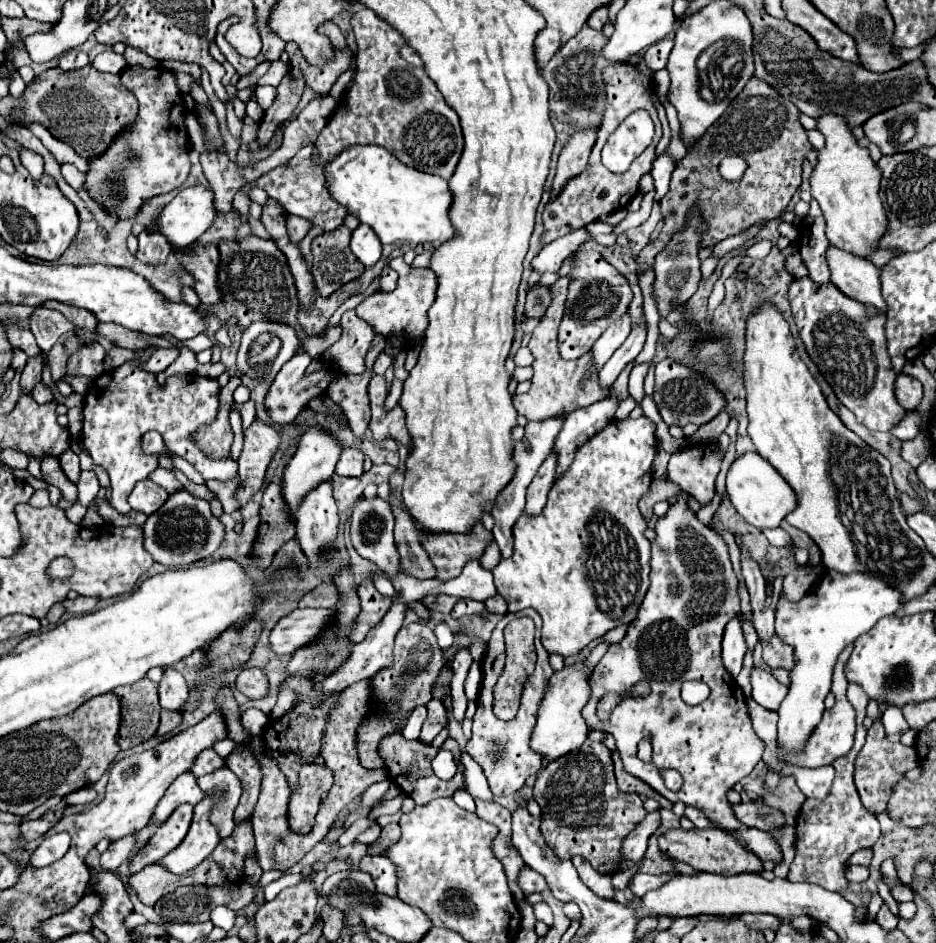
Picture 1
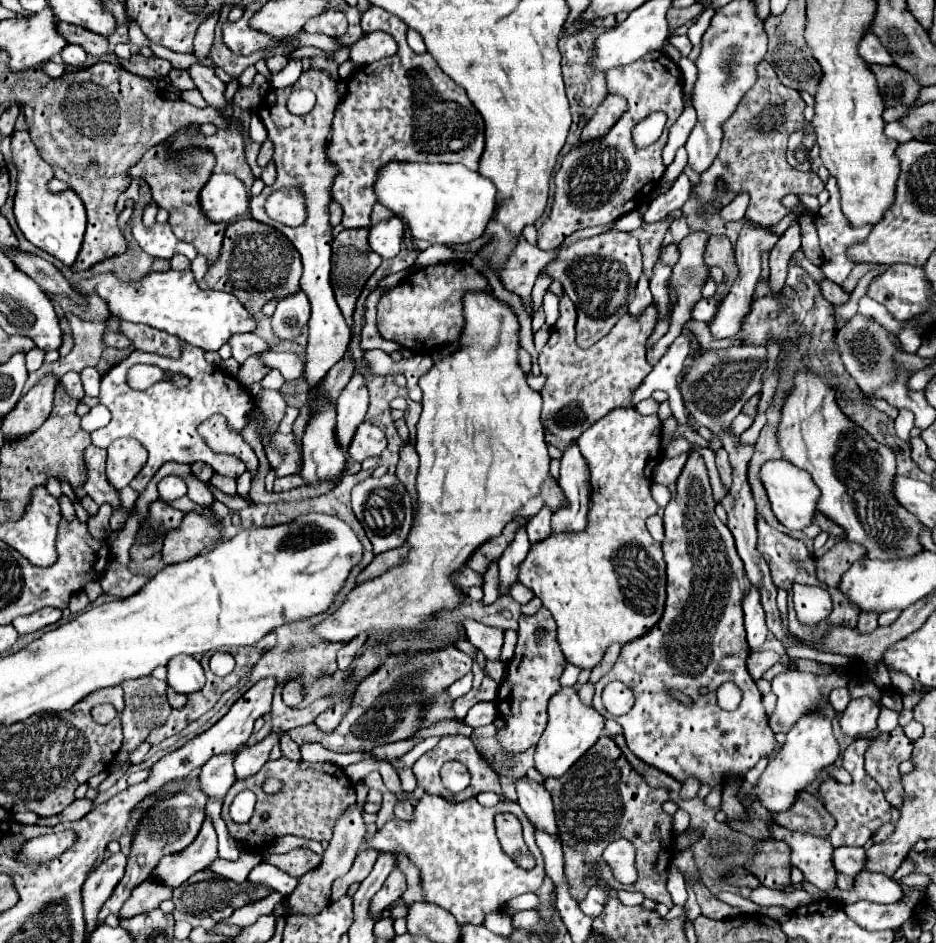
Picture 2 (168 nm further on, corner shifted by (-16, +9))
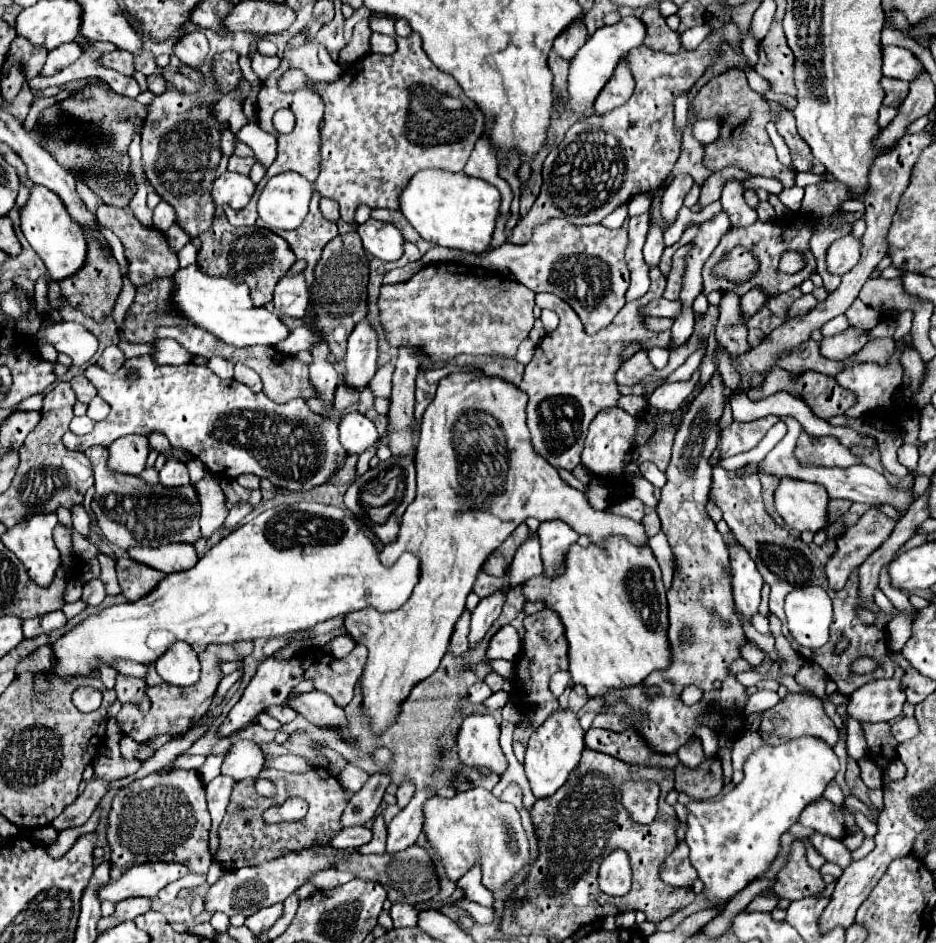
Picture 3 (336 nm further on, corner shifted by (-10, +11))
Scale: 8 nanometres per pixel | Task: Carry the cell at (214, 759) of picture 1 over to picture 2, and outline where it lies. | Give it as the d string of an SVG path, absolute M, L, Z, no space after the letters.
M272 733L268 735L264 741L254 743L254 745L244 745L238 749L236 757L234 757L234 769L236 769L236 777L238 779L246 779L252 773L258 773L258 769L268 761L272 743L280 743L282 733Z

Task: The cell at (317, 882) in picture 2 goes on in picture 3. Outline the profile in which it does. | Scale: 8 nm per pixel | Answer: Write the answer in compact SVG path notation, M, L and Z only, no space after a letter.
M376 771L370 775L366 785L352 797L348 803L344 815L342 815L342 827L352 825L364 825L370 819L374 819L376 809L384 797L386 787L390 785L390 771Z

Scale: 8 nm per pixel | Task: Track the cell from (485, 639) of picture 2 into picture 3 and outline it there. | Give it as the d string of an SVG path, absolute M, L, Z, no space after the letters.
M504 625L490 641L488 647L488 659L506 659L516 661L520 653L520 635L512 625Z

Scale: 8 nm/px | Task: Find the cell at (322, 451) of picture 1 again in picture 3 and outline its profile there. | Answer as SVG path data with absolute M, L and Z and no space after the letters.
M362 319L348 339L348 353L344 357L346 365L344 383L362 391L378 369L376 359L378 359L378 335L370 321Z

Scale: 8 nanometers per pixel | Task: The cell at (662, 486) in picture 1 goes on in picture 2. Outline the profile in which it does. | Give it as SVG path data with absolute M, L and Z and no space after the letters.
M682 453L680 457L674 457L674 459L662 459L660 465L656 467L656 473L654 473L654 483L658 485L672 485L678 481L684 465L688 461L688 453Z

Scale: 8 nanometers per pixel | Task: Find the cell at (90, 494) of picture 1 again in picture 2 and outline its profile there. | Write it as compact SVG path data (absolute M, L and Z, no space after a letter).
M120 439L108 447L106 459L106 477L114 489L126 487L132 477L138 473L140 465L144 465L146 453L138 441Z

